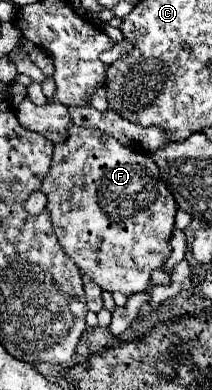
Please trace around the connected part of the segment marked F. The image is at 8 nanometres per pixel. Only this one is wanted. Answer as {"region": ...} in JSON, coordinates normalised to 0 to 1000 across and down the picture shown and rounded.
{"region":[[[335,321],[316,356],[250,372],[250,408],[222,449],[193,464],[193,490],[222,500],[222,536],[250,587],[297,644],[354,669],[392,715],[448,721],[486,746],[561,746],[580,756],[675,751],[703,741],[712,695],[778,679],[797,659],[797,608],[825,587],[835,521],[797,485],[750,459],[731,413],[665,387],[571,372],[542,351],[458,331],[382,331]]]}

